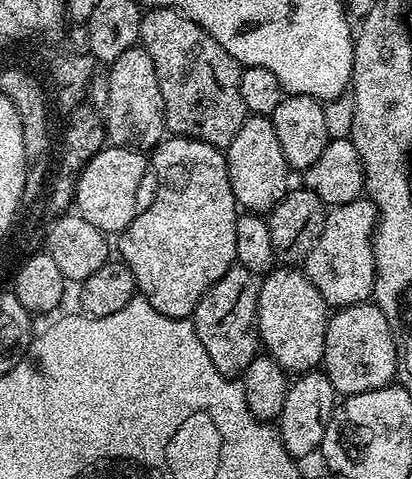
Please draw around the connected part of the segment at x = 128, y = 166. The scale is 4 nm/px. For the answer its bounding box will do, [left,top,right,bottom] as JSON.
[75,146,149,233]

